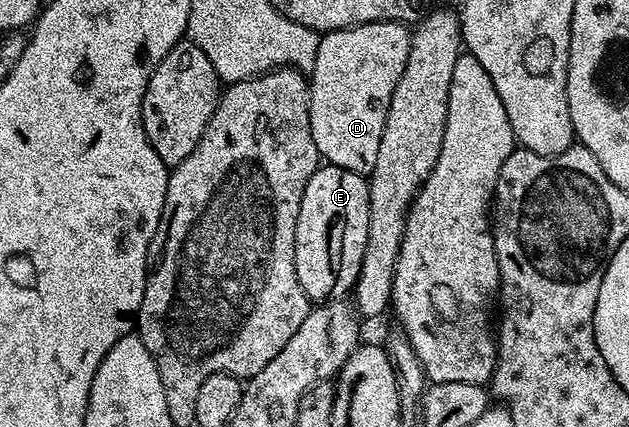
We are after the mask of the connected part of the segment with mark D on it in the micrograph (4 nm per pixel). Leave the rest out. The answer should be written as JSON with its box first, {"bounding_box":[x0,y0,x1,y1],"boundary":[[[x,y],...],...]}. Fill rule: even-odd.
{"bounding_box":[308,20,411,176],"boundary":[[[396,20],[364,23],[321,35],[310,73],[308,113],[311,137],[327,163],[359,176],[371,175],[390,98],[405,69],[410,44],[411,31]]]}

